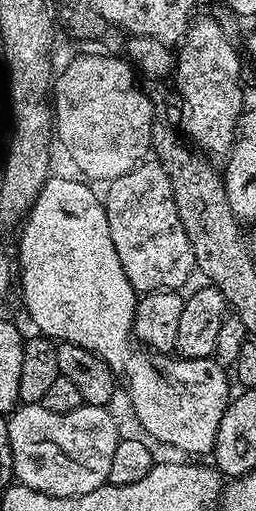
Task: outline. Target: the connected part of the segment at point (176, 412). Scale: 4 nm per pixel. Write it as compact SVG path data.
M51 176L38 192L30 212L20 225L22 234L18 237L18 265L22 268L22 301L26 304L26 313L41 336L92 351L104 359L119 382L126 381L126 393L130 396L134 417L142 424L141 432L147 438L155 437L160 444L179 449L182 455L209 454L216 443L220 419L224 419L224 411L232 400L231 374L227 366L214 357L188 359L156 353L134 340L132 330L136 290L132 283L128 283L128 275L124 275L116 247L112 247L105 204L87 182L77 180Z

